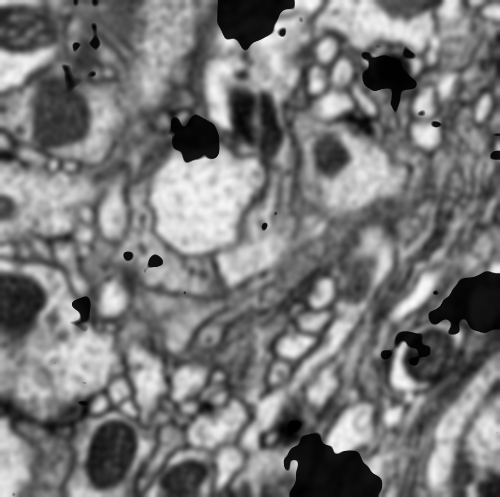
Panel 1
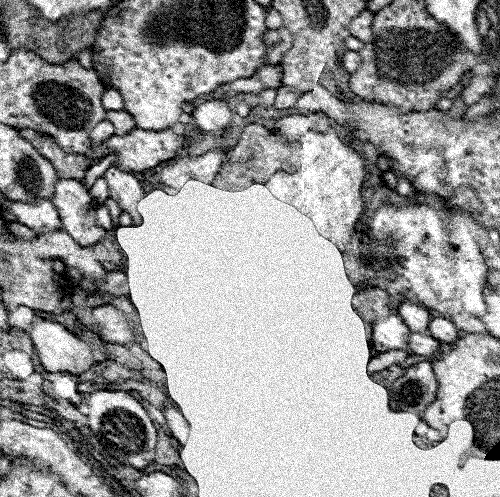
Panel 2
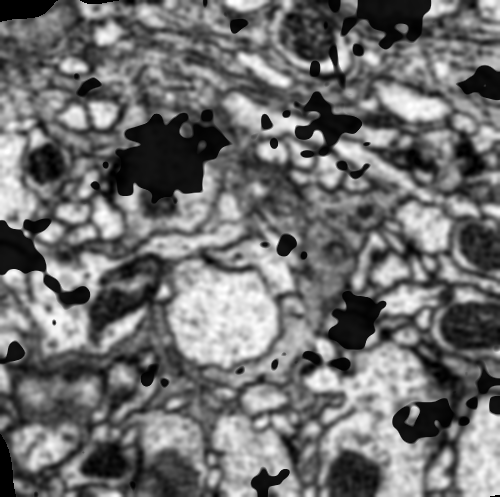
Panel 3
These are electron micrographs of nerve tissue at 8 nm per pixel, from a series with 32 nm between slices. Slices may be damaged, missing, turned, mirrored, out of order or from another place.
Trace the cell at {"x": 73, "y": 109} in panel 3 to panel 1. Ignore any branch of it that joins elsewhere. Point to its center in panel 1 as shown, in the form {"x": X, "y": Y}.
{"x": 425, "y": 105}

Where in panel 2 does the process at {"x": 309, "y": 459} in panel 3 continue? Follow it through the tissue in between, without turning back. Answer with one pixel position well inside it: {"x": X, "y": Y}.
{"x": 278, "y": 40}

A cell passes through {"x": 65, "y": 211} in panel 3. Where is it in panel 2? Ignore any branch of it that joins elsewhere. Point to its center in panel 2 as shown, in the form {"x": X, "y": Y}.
{"x": 424, "y": 346}

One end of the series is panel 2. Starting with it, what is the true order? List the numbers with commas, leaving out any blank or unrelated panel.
2, 1, 3

